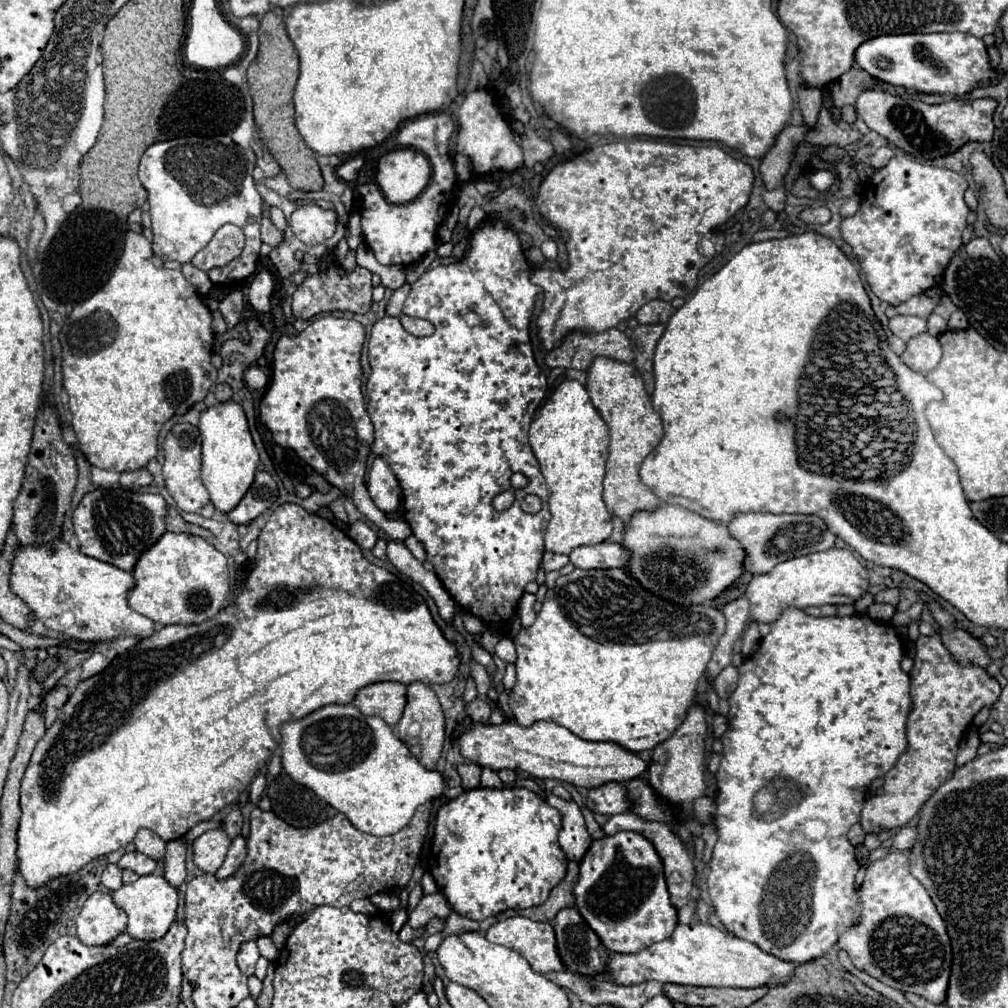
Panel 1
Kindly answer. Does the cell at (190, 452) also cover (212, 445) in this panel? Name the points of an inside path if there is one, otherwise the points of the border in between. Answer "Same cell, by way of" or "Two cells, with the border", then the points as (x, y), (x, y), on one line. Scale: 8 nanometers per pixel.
Two cells, with the border (198, 427), (201, 436), (202, 447), (201, 477), (203, 483), (205, 484), (205, 487), (207, 488), (207, 491), (209, 492), (210, 502)

